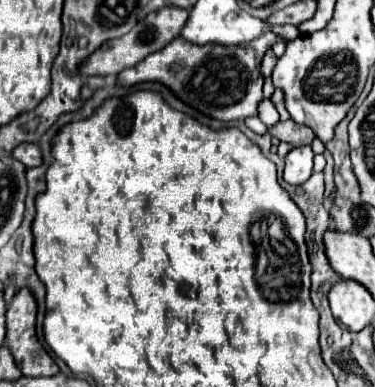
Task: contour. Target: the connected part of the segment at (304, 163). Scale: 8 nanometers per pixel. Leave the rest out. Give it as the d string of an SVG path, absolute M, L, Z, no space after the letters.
M311 146L291 148L285 156L285 174L287 184L303 184L313 174L313 150Z

